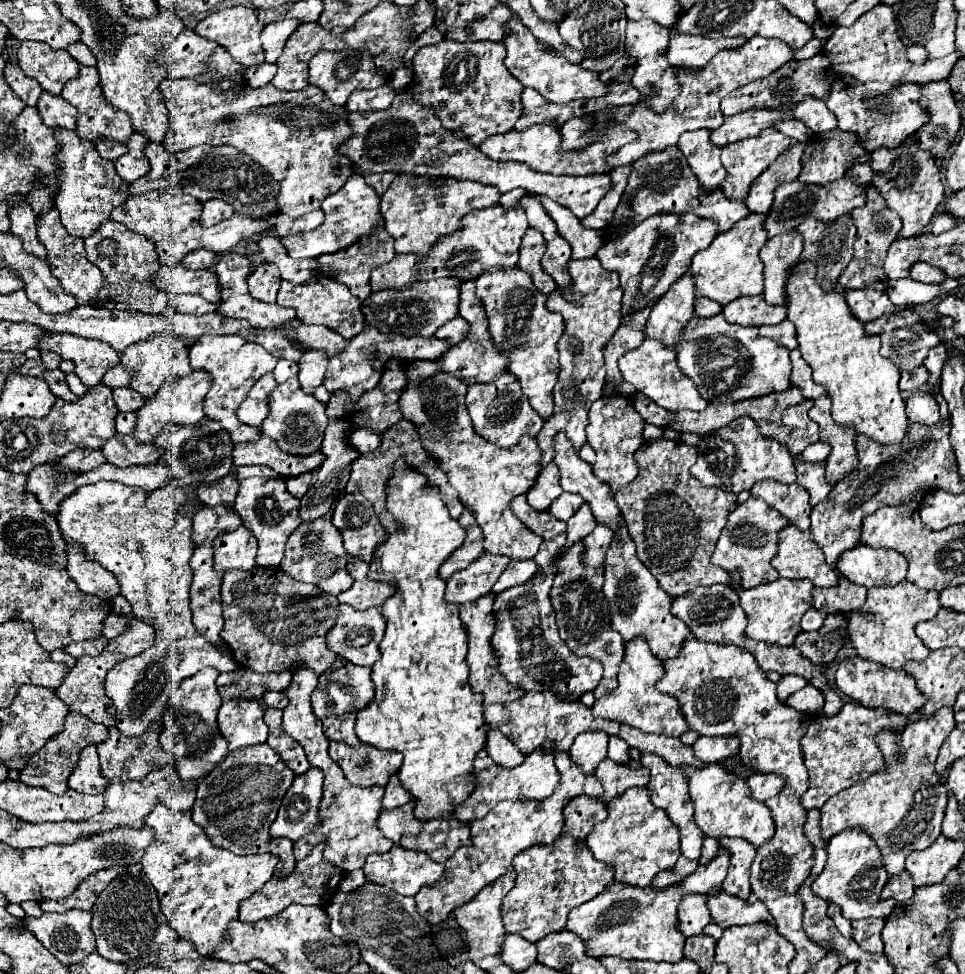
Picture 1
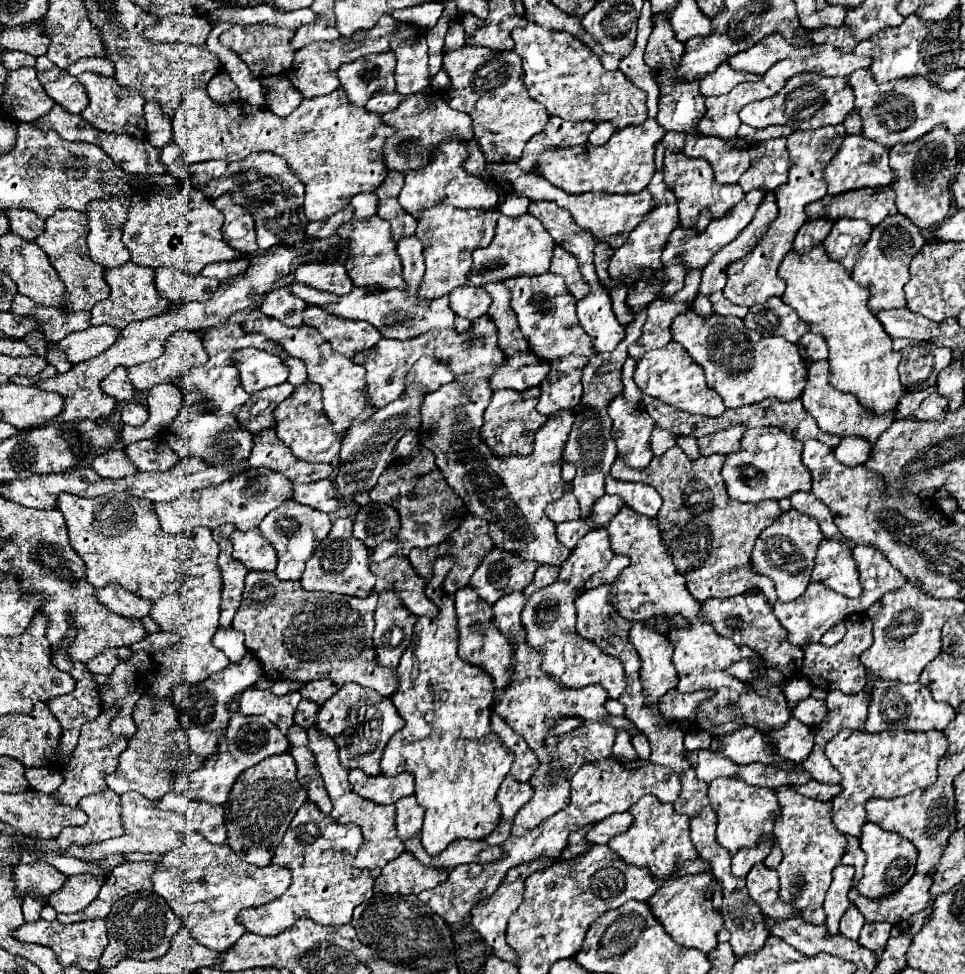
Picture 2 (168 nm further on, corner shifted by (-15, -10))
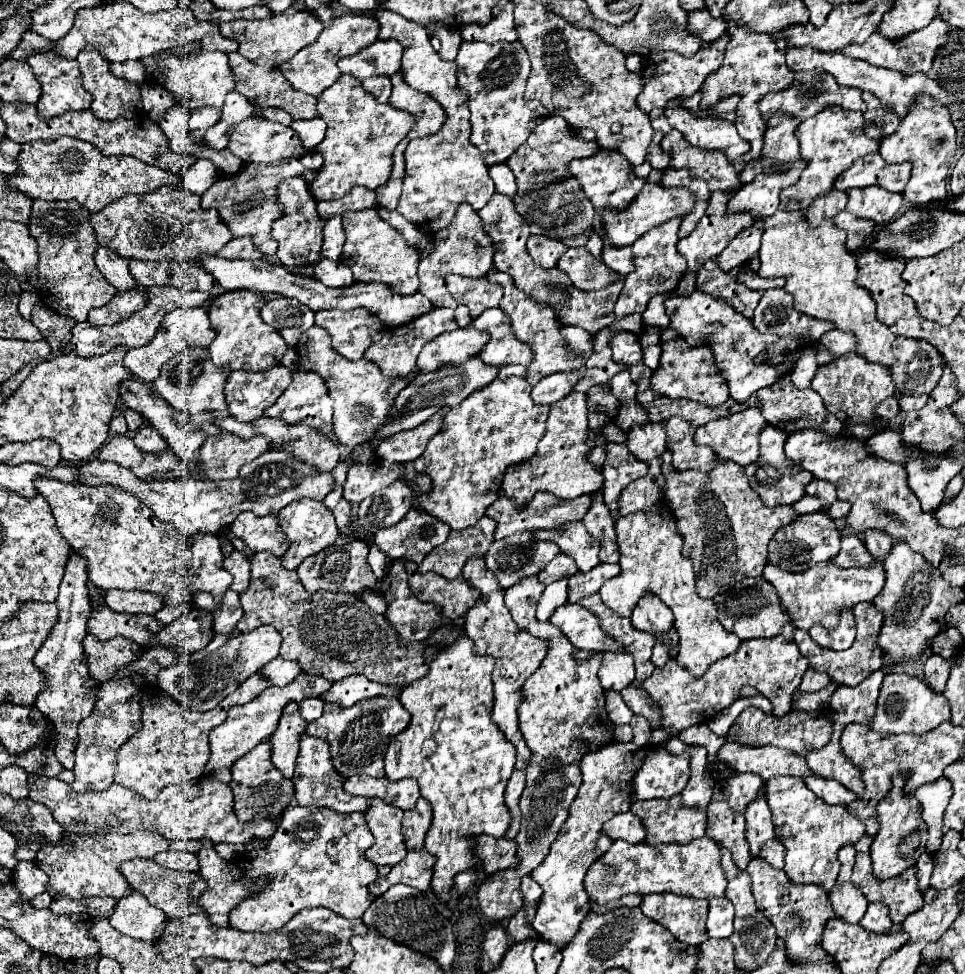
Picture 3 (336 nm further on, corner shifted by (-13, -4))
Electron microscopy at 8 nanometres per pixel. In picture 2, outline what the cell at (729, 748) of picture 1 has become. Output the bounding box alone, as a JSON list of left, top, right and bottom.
[710,717,814,765]

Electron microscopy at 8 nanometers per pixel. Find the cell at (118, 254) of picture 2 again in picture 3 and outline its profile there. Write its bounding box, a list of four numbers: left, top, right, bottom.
[94,245,136,291]

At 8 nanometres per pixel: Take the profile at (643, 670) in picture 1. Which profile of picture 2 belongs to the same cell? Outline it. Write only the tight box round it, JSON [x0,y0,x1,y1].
[630,621,678,703]

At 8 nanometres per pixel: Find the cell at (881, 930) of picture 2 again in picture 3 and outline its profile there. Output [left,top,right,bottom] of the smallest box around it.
[860,903,894,933]

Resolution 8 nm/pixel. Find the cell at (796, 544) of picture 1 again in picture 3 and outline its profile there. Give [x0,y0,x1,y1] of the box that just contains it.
[830,535,872,567]

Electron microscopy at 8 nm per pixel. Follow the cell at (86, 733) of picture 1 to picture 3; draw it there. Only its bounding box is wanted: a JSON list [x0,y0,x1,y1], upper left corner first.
[70,679,142,793]

